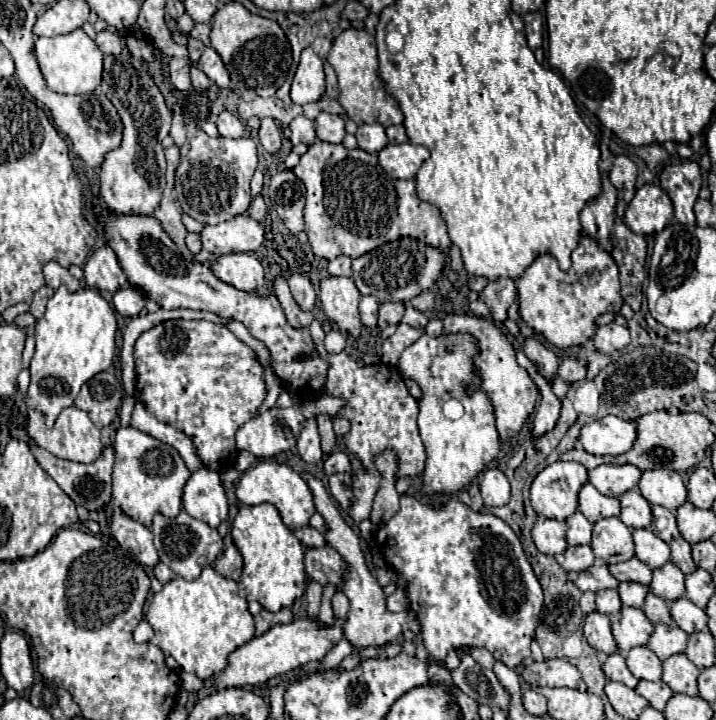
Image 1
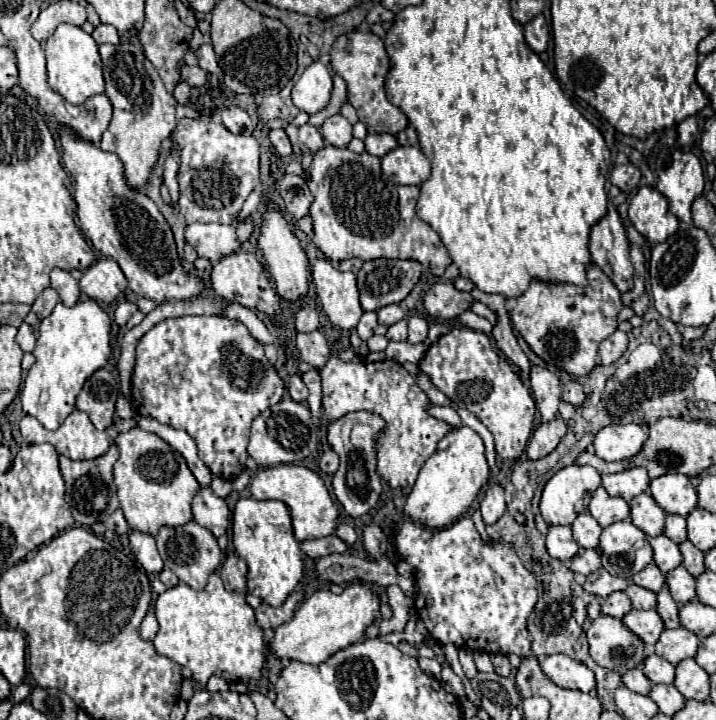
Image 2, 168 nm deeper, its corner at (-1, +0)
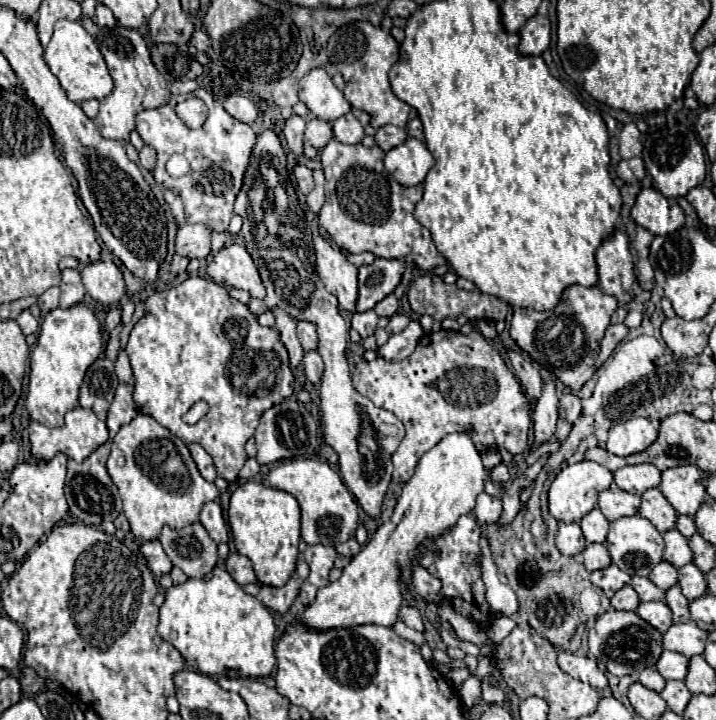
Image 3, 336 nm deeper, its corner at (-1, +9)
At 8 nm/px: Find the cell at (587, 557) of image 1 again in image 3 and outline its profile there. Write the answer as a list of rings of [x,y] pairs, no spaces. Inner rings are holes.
[[[591,543],[585,547],[583,551],[583,557],[585,557],[585,569],[587,571],[597,571],[597,569],[605,569],[611,565],[611,555],[607,551],[605,545],[599,545],[599,543]]]

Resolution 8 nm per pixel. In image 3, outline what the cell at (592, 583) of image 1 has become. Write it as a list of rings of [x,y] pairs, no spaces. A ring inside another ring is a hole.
[[[609,565],[609,569],[601,569],[601,571],[593,571],[591,573],[591,583],[599,589],[603,589],[609,597],[619,591],[621,587],[631,583],[631,577],[621,571],[617,565]]]

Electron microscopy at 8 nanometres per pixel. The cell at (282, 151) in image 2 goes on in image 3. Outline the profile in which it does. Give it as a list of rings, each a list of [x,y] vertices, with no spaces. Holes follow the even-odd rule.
[[[293,115],[293,117],[287,119],[285,129],[283,129],[285,139],[287,139],[287,145],[291,147],[291,151],[297,157],[303,157],[303,131],[305,131],[305,123],[307,123],[305,117]]]

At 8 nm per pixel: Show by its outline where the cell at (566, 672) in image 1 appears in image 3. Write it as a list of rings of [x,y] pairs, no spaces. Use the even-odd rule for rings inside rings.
[[[559,651],[557,661],[559,661],[559,667],[567,675],[571,675],[573,679],[581,679],[583,683],[589,683],[595,689],[605,689],[607,687],[607,677],[597,667],[595,659],[591,659],[591,657],[577,657],[573,653]]]

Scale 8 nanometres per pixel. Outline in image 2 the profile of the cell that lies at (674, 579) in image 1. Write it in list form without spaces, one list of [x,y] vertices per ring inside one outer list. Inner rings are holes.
[[[677,566],[675,570],[667,572],[665,582],[677,604],[685,604],[695,598],[695,578],[683,566]]]

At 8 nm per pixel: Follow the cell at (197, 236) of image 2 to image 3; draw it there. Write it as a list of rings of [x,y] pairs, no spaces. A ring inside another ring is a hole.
[[[183,225],[177,231],[175,253],[181,257],[205,259],[211,253],[211,233],[205,225]]]

